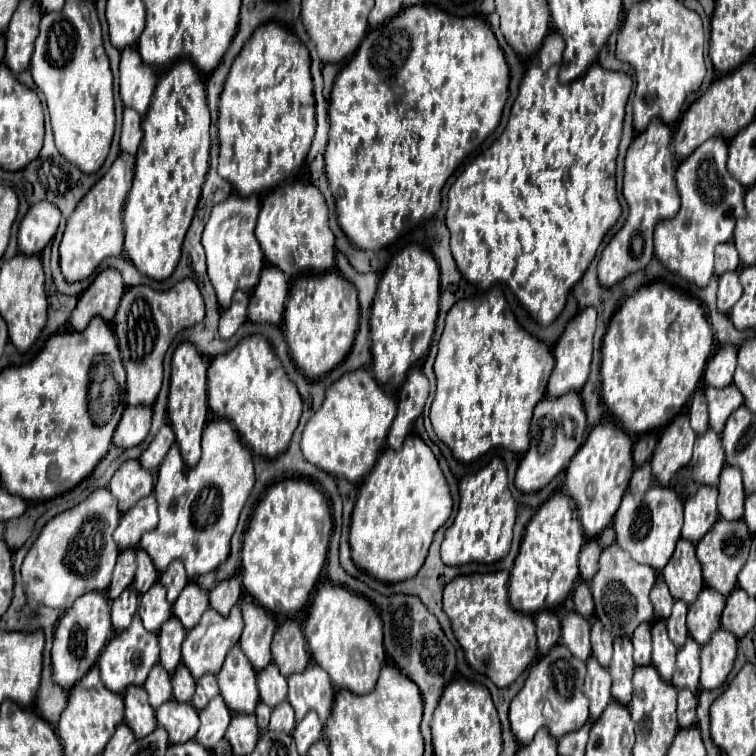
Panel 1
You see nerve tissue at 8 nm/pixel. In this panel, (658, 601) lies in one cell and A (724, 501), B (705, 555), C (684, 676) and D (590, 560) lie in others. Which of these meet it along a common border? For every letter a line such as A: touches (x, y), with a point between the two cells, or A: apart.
A: apart
B: apart
C: apart
D: apart

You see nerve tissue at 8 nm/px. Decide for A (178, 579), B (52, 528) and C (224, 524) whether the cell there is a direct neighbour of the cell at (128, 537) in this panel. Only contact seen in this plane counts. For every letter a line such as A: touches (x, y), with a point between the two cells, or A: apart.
A: apart
B: touches (114, 531)
C: touches (157, 518)

